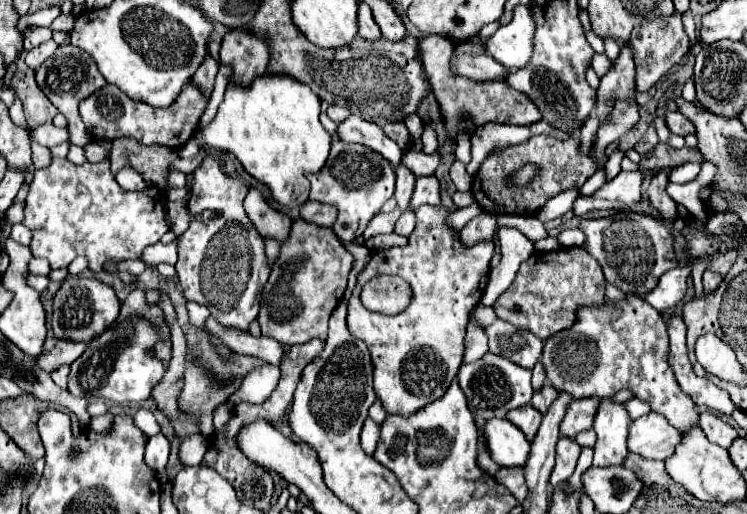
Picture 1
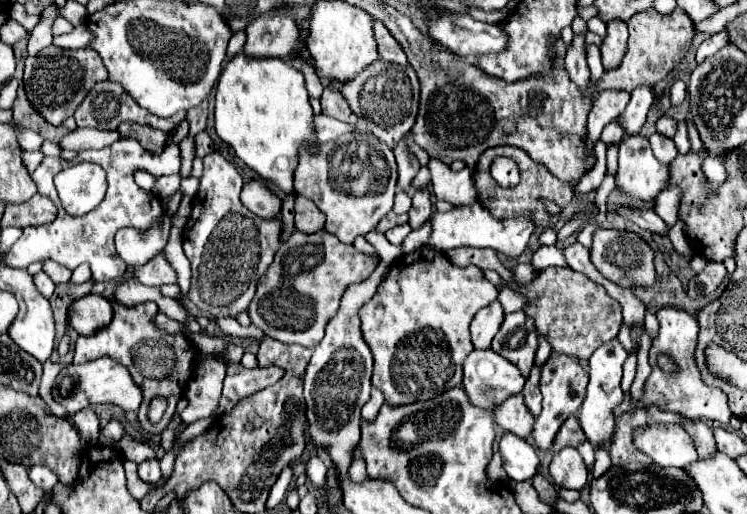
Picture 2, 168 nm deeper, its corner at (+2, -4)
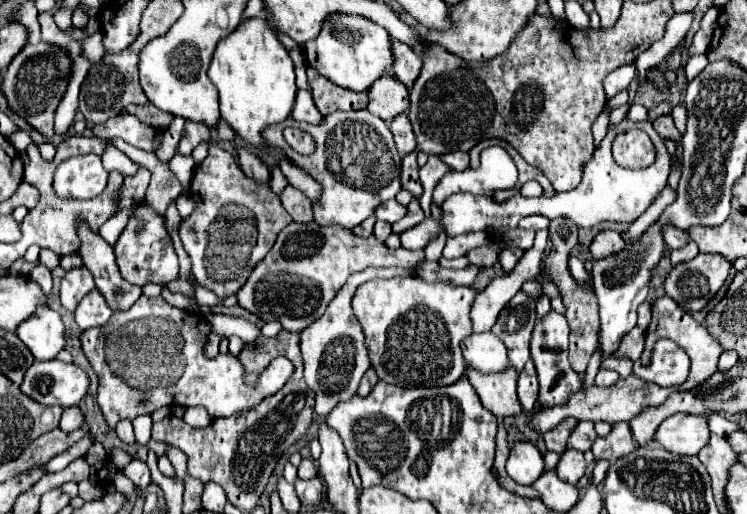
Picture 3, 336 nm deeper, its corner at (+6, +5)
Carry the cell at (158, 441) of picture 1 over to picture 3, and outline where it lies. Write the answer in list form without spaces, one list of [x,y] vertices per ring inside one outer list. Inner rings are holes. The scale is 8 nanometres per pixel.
[[[139,459],[131,461],[129,465],[125,465],[125,467],[121,469],[121,473],[123,473],[125,477],[129,477],[129,479],[131,479],[137,487],[141,487],[141,489],[147,489],[147,487],[151,485],[149,467],[147,467],[147,463],[143,463],[143,461],[139,461]]]

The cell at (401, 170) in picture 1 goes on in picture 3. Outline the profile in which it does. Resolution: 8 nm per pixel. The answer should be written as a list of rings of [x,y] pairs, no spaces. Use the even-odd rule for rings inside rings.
[[[405,113],[397,115],[393,121],[391,121],[391,133],[395,137],[395,143],[397,143],[397,149],[401,155],[407,155],[411,151],[415,151],[415,133],[411,129],[411,121],[407,119]]]

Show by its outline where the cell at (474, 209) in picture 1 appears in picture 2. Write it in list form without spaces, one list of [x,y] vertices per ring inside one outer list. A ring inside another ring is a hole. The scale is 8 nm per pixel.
[[[431,220],[427,224],[423,224],[421,228],[413,230],[405,240],[403,240],[403,254],[409,254],[413,250],[417,250],[419,246],[427,244],[427,236],[431,236]]]

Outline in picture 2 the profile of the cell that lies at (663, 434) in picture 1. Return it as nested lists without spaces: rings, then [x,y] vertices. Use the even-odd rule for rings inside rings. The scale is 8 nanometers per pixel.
[[[649,424],[635,428],[633,444],[659,466],[687,466],[697,458],[687,432],[677,424]]]

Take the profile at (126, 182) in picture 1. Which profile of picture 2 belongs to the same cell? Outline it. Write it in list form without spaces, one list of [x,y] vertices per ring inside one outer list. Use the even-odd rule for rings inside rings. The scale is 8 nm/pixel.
[[[135,170],[133,178],[135,178],[135,182],[137,182],[143,190],[151,190],[151,186],[153,186],[153,182],[155,182],[155,176],[149,174],[147,170]]]

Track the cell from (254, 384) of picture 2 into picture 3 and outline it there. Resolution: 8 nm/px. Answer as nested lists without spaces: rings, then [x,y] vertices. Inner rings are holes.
[[[141,295],[139,301],[129,311],[113,313],[105,327],[87,329],[81,335],[81,347],[83,347],[89,363],[93,365],[93,369],[99,377],[97,401],[99,401],[99,407],[103,411],[103,417],[107,417],[107,425],[115,427],[117,421],[121,421],[121,419],[133,421],[135,417],[145,415],[145,413],[153,413],[165,405],[205,407],[213,419],[219,419],[225,415],[235,415],[239,411],[247,411],[247,409],[255,407],[255,403],[259,403],[263,397],[277,393],[287,383],[287,379],[293,375],[293,363],[289,359],[277,357],[261,373],[255,389],[245,387],[245,383],[243,383],[245,369],[235,355],[231,355],[231,353],[229,355],[217,355],[213,359],[209,359],[205,355],[203,349],[205,349],[209,333],[211,333],[211,325],[207,323],[207,317],[203,317],[201,313],[175,309],[175,307],[167,305],[161,297],[147,299],[145,295]],[[107,333],[111,339],[109,365],[105,361],[105,337],[107,337]]]

